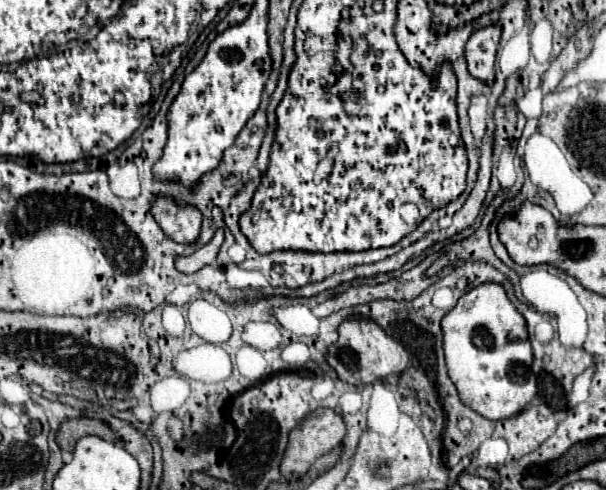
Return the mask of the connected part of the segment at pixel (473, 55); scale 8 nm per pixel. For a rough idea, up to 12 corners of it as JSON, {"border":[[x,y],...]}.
{"border":[[488,26],[466,44],[468,72],[494,82],[494,56],[500,30]]}

